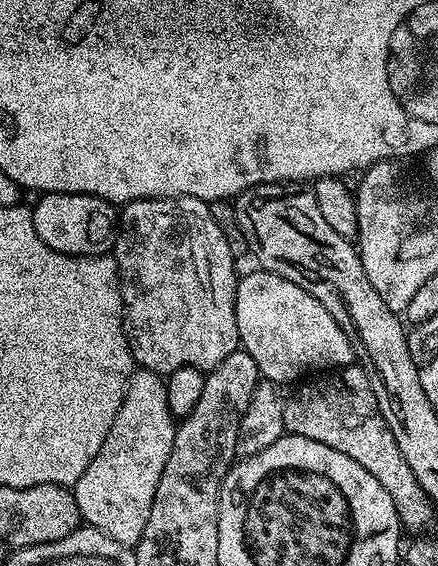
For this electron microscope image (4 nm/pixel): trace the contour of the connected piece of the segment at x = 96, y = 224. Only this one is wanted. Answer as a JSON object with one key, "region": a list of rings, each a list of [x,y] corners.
{"region":[[[48,192],[32,204],[36,234],[52,250],[69,256],[101,256],[114,246],[116,208],[98,196],[75,196],[72,192]]]}

